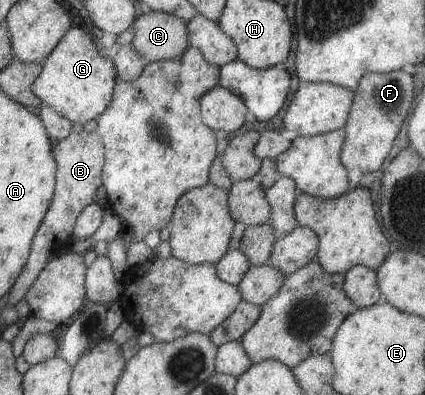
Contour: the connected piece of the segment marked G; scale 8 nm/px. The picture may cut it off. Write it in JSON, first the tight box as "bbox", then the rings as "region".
{"bbox":[31,27,117,128],"region":[[[71,27],[43,59],[42,69],[31,85],[32,93],[40,99],[42,104],[52,107],[58,115],[71,121],[76,128],[90,119],[96,119],[108,107],[112,99],[117,73],[114,64],[108,58],[102,57],[97,48],[97,41],[85,29]]]}

